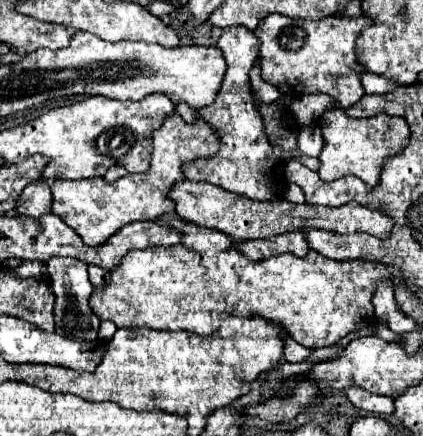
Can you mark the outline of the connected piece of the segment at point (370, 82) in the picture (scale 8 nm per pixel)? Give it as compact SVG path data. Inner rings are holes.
M362 71L360 73L360 81L362 81L362 85L364 85L364 91L366 93L388 93L388 91L392 91L392 89L396 89L398 85L396 83L392 83L392 81L384 81L380 75L372 75L372 73L368 73L368 71Z

